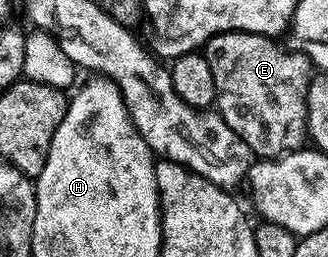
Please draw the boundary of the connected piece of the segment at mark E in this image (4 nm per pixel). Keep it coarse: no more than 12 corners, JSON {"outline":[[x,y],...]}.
{"outline":[[268,46],[204,55],[216,111],[255,157],[308,140],[309,59]]}

